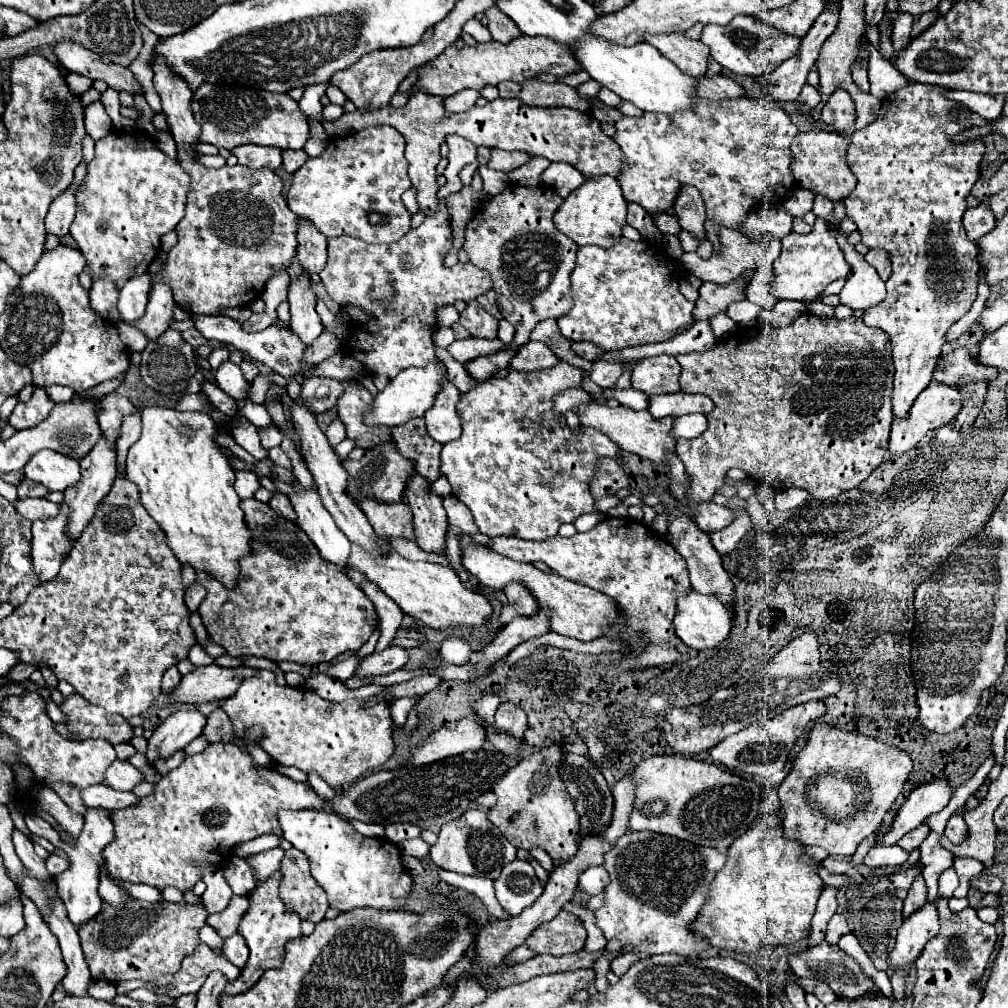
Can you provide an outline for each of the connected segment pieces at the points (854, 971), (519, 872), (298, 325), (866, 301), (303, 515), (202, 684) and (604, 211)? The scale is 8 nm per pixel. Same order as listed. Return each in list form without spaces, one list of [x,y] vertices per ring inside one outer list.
[[[821,942],[819,946],[813,946],[813,948],[807,948],[807,950],[799,952],[799,954],[791,954],[789,964],[791,964],[791,970],[793,970],[795,978],[823,980],[823,982],[827,982],[831,986],[831,990],[839,998],[845,998],[845,1000],[857,1000],[859,996],[865,996],[865,994],[881,994],[881,990],[863,972],[863,968],[855,962],[855,958],[845,954],[839,946],[831,946],[827,942]]]
[[[513,860],[503,866],[501,876],[495,880],[495,896],[511,916],[521,914],[521,910],[531,906],[541,892],[543,886],[535,876],[533,866],[523,860]]]
[[[301,272],[289,284],[287,300],[291,304],[291,330],[309,346],[321,332],[323,324],[315,312],[315,294],[311,290],[311,280],[307,272]]]
[[[837,228],[837,242],[841,244],[847,262],[853,266],[853,274],[845,282],[845,288],[841,290],[839,298],[841,304],[853,308],[853,310],[867,310],[879,302],[885,300],[885,282],[879,278],[875,268],[865,262],[865,258],[855,250],[853,244],[847,242],[847,234],[843,234]]]
[[[291,482],[291,486],[297,490],[297,494],[289,498],[297,512],[299,528],[309,536],[309,540],[315,544],[319,556],[325,562],[331,562],[335,564],[335,568],[339,568],[339,572],[345,572],[347,556],[351,554],[351,544],[343,536],[343,532],[339,532],[331,514],[323,508],[319,492],[305,490],[297,482]]]
[[[217,664],[197,668],[195,672],[183,676],[179,688],[173,694],[161,694],[155,706],[169,706],[175,702],[201,704],[211,700],[231,698],[245,678],[255,676],[259,670],[249,666],[239,668],[221,668]]]
[[[599,176],[593,180],[585,180],[583,186],[579,186],[575,192],[571,192],[561,208],[555,212],[553,222],[557,230],[565,236],[569,236],[577,246],[595,244],[601,248],[613,248],[619,244],[619,238],[623,238],[621,230],[625,226],[627,218],[627,202],[621,194],[621,186],[617,178],[611,176]]]

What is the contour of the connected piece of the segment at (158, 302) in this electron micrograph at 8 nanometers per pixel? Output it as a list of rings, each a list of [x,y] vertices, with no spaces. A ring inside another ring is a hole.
[[[151,274],[153,288],[149,294],[149,304],[145,308],[143,320],[135,320],[135,328],[139,328],[147,340],[157,340],[173,322],[173,296],[167,284],[157,280],[157,274]]]

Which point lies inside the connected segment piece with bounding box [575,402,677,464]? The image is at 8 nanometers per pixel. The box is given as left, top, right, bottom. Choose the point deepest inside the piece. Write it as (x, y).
(639, 433)

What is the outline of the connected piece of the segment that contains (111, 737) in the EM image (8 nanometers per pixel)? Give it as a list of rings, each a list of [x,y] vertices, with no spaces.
[[[73,694],[65,698],[61,704],[63,714],[69,718],[67,728],[71,732],[79,732],[77,740],[87,738],[103,738],[111,744],[129,742],[133,736],[133,728],[119,714],[107,714],[103,708],[89,704],[83,696]]]

